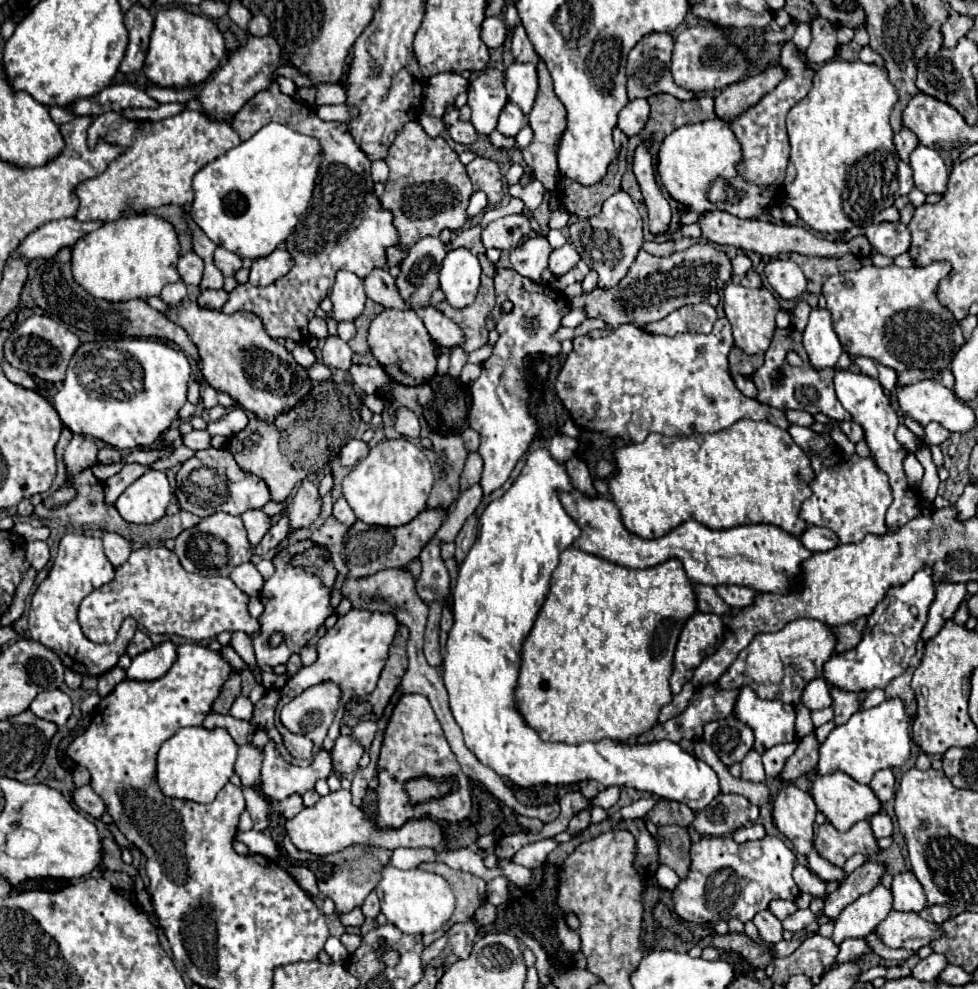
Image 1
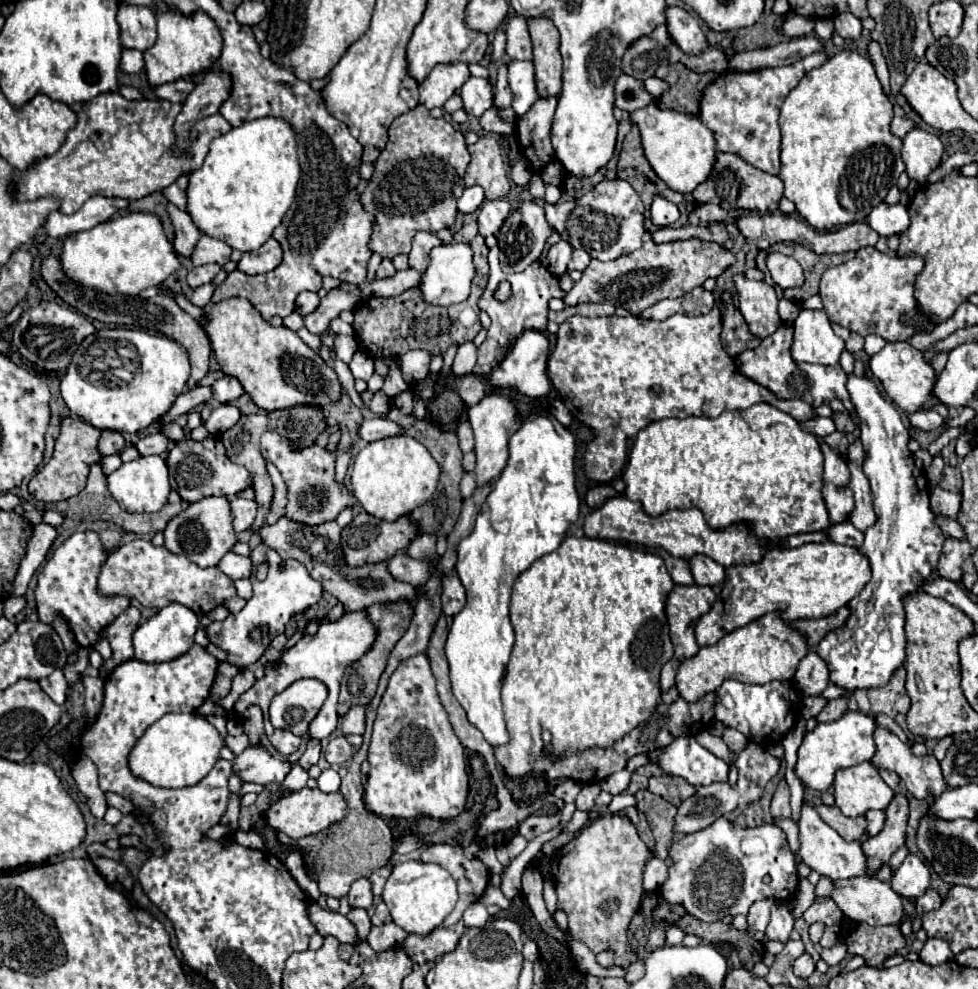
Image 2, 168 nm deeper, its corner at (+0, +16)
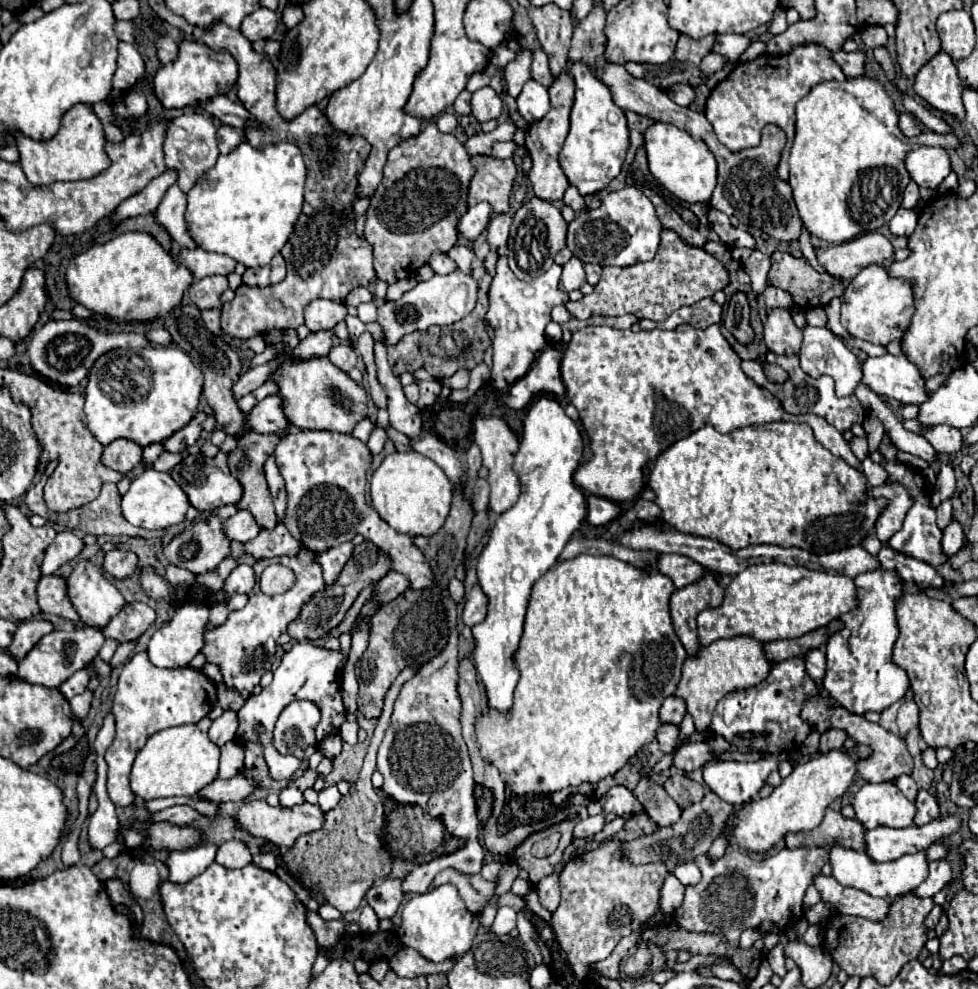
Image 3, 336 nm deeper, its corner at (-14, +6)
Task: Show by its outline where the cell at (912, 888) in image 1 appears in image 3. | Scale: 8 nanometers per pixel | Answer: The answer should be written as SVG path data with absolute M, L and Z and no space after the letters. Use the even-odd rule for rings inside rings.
M936 860L928 864L928 878L914 890L918 898L932 898L936 892L940 892L952 878L950 864L946 860Z

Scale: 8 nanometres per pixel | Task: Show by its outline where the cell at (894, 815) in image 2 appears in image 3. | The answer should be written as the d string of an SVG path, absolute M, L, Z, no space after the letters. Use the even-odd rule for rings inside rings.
M926 790L918 792L918 798L916 798L914 804L916 804L916 816L914 816L916 826L928 824L930 820L934 820L940 814L940 808L938 808L934 796L930 792L926 792Z

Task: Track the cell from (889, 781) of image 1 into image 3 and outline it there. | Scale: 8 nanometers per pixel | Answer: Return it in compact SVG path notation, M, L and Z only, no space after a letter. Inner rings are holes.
M900 776L898 780L896 780L896 786L902 790L902 794L910 800L910 802L914 802L916 800L916 794L918 794L918 786L916 786L916 782L914 782L914 778L912 776Z

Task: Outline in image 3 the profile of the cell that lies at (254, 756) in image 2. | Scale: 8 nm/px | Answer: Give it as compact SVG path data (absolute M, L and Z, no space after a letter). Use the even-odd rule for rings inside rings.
M236 774L234 778L230 780L222 780L222 778L216 778L214 782L210 782L206 788L202 788L196 796L196 800L200 798L206 798L210 802L216 802L216 804L222 804L222 802L236 802L236 800L244 800L246 796L250 796L258 786L258 782L254 778L248 778L246 774Z

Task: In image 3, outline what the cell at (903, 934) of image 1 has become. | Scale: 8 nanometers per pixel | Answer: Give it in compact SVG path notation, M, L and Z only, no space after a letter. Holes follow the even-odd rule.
M822 874L814 878L814 884L818 886L822 900L830 902L840 914L862 916L872 922L882 922L888 916L888 910L890 910L888 898L874 898L862 890L846 888L838 884L832 876L826 878Z

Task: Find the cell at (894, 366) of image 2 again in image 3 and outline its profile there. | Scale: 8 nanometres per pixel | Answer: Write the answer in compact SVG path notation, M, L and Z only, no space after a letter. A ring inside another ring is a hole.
M904 354L868 358L862 364L862 372L862 382L868 384L876 394L890 396L904 406L920 406L932 396L932 392L926 390L926 378L920 374L920 368Z

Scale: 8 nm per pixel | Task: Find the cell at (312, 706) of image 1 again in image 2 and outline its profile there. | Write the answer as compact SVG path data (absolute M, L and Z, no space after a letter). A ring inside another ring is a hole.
M310 678L296 680L282 694L274 696L268 714L272 726L280 730L290 730L298 738L302 738L296 753L284 756L284 760L281 761L285 762L286 758L289 758L289 762L298 761L306 751L310 740L306 728L310 720L318 714L318 708L322 708L324 700L326 700L326 686L320 680L310 680Z

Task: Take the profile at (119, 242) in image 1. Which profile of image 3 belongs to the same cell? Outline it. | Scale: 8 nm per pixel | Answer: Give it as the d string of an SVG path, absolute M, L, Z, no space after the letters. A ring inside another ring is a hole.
M124 232L106 244L96 244L74 256L66 268L70 296L94 312L112 316L114 322L152 320L170 312L180 304L192 280L192 272L176 262L156 238L146 232Z

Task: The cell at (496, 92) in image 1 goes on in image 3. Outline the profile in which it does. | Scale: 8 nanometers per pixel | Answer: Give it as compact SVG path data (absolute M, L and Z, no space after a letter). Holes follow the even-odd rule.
M484 86L472 94L472 116L478 122L498 118L502 114L502 108L504 108L504 104L502 104L500 96L490 86Z

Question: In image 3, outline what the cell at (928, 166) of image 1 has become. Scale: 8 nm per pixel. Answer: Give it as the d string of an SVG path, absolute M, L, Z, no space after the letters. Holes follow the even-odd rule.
M920 146L908 154L906 168L918 186L938 190L944 178L952 172L952 162L944 148Z

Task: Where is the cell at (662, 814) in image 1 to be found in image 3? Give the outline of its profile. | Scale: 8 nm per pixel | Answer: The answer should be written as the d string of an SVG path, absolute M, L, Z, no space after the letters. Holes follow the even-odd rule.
M674 772L666 784L664 790L668 792L668 796L684 810L696 802L700 802L704 798L704 786L690 780L688 776L684 776L684 772Z

